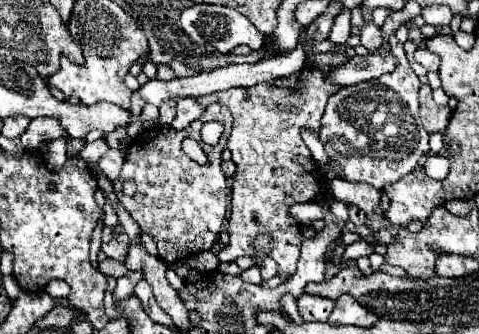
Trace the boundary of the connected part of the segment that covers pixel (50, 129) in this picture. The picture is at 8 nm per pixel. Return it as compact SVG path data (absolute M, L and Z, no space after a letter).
M36 117L30 121L28 129L20 135L20 141L24 145L24 149L28 151L34 151L38 149L38 145L42 141L48 141L48 139L58 139L64 135L64 129L58 125L56 119L48 119L48 117Z

